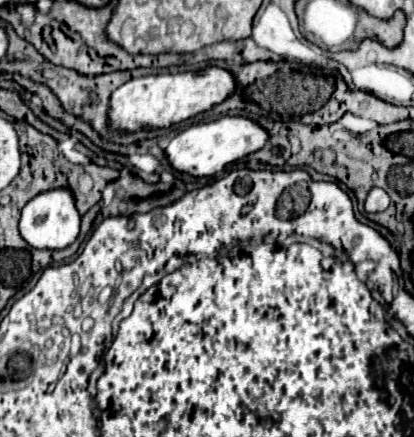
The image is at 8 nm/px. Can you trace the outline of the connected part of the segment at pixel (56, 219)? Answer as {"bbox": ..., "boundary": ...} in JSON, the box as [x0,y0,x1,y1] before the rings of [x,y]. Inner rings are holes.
{"bbox":[20,188,80,250],"boundary":[[[54,188],[34,196],[24,208],[20,218],[20,234],[32,248],[60,250],[70,246],[80,232],[80,214],[76,210],[76,200],[70,188]]]}

